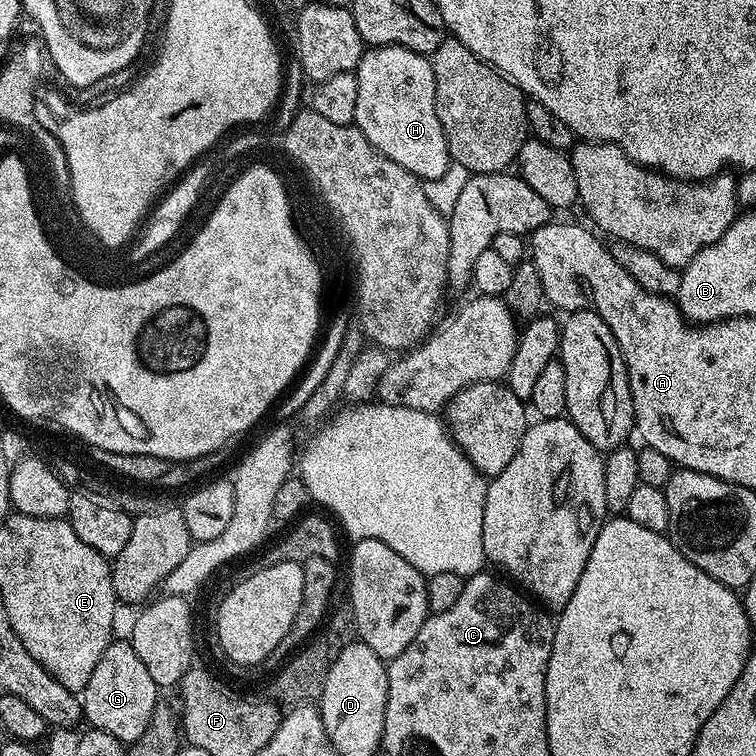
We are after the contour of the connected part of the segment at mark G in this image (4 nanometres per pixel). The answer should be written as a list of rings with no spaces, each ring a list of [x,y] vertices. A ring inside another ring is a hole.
[[[113,639],[111,644],[102,650],[102,658],[98,658],[98,666],[94,666],[94,674],[90,674],[90,682],[86,682],[82,693],[82,716],[93,728],[106,730],[106,734],[114,734],[125,746],[133,744],[150,726],[150,718],[158,703],[158,689],[154,678],[146,671],[142,658],[134,654],[131,639]]]

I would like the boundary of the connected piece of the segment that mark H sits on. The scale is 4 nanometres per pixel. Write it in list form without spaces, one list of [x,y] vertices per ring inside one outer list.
[[[387,44],[381,48],[372,46],[361,56],[356,67],[358,82],[358,110],[354,121],[355,127],[379,150],[390,162],[398,162],[410,174],[421,180],[442,178],[446,174],[450,157],[446,134],[442,130],[442,122],[436,109],[436,87],[434,86],[434,70],[431,59],[425,53],[415,52],[397,44]]]

